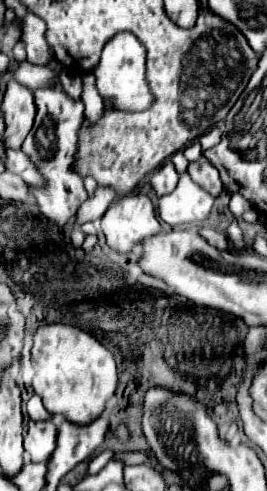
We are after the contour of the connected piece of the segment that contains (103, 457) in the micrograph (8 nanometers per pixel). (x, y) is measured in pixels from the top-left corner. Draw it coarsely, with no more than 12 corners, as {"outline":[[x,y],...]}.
{"outline":[[111,450],[97,454],[87,466],[87,474],[99,470],[111,460]]}

